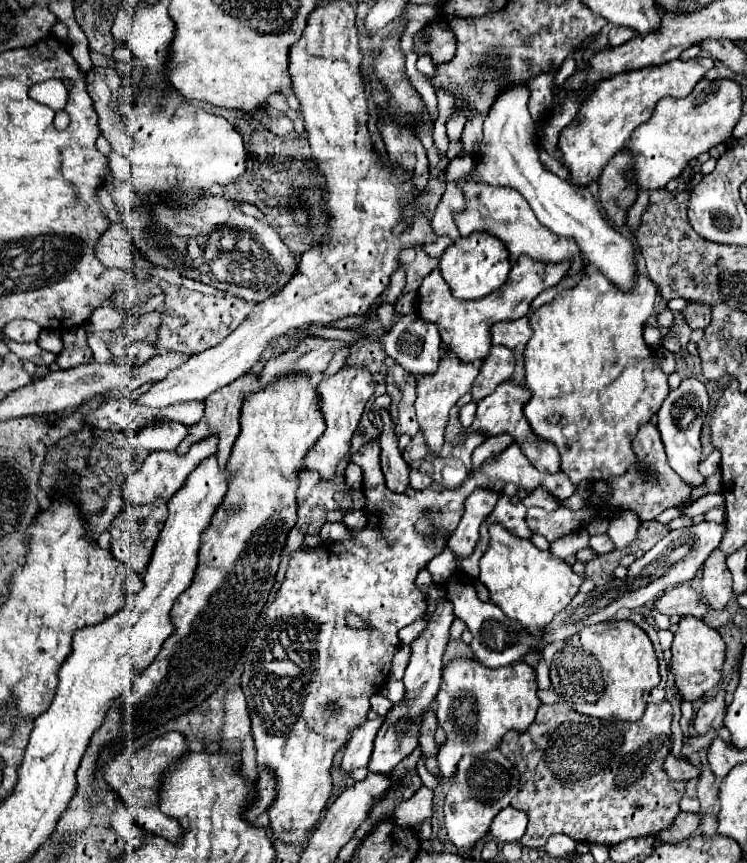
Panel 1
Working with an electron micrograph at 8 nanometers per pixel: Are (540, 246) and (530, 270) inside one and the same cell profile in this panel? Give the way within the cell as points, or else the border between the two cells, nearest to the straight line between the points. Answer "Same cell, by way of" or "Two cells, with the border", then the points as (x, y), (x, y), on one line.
Two cells, with the border (512, 264), (517, 263), (522, 255), (527, 255), (530, 259), (542, 263), (568, 262), (570, 268), (565, 277)

